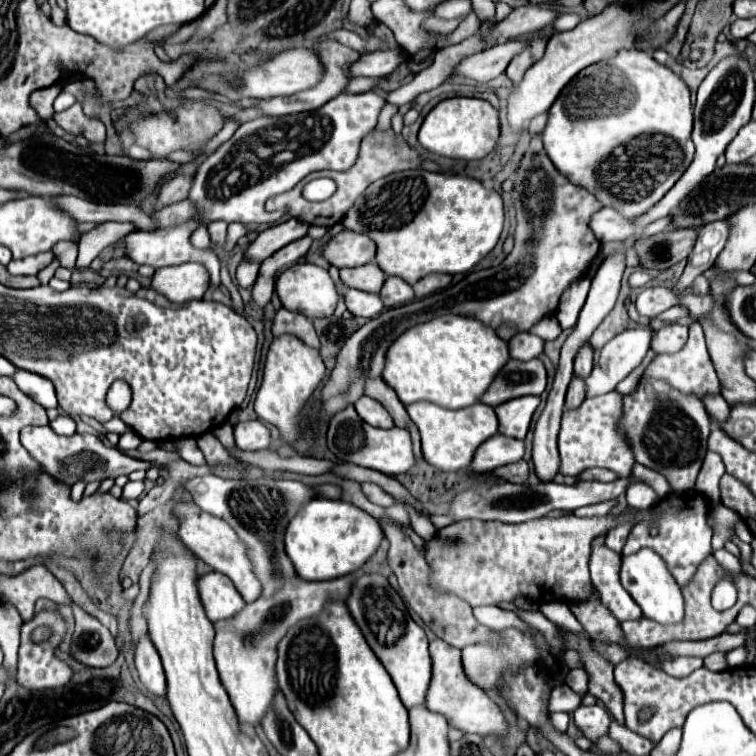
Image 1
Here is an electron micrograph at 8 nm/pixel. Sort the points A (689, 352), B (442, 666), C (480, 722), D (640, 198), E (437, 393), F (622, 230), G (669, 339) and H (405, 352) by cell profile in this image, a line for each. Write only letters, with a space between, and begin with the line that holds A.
A
B C
D
E H
F
G

